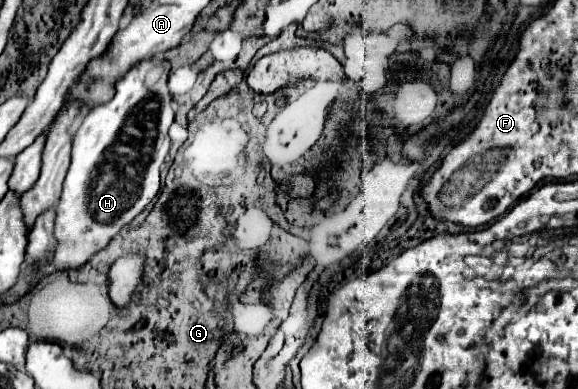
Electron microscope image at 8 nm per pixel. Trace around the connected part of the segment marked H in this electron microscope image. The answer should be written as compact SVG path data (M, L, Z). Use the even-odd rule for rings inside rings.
M142 59L134 67L130 67L120 79L114 83L114 97L108 103L92 105L72 143L72 163L68 175L64 179L64 191L60 203L56 205L56 239L60 247L56 251L52 269L78 269L84 265L96 251L100 251L122 225L130 223L158 193L160 189L160 175L158 169L168 155L170 139L168 127L174 123L174 109L172 97L166 87L170 63L166 59Z

